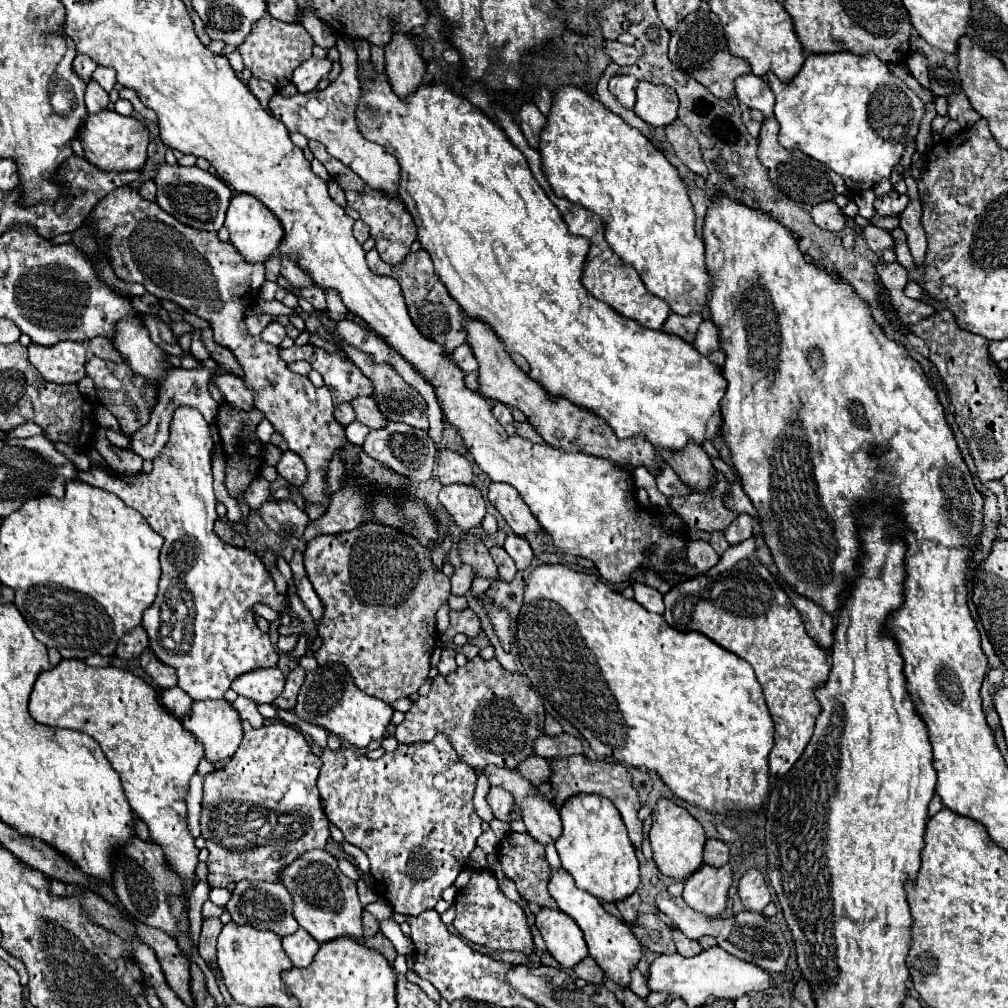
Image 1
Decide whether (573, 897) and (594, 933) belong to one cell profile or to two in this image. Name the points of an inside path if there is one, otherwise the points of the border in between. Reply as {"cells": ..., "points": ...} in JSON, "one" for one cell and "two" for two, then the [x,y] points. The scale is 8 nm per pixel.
{"cells":"one","points":[[581,910]]}

